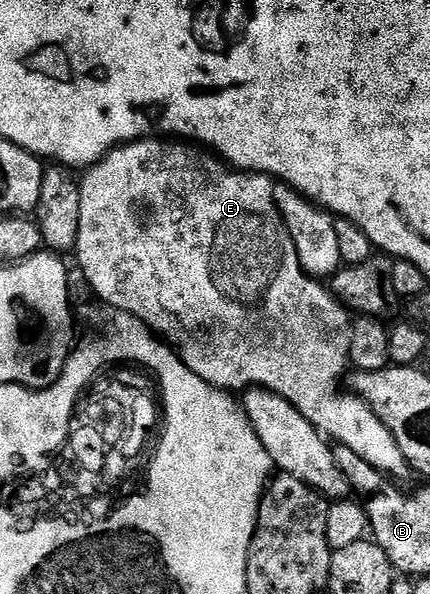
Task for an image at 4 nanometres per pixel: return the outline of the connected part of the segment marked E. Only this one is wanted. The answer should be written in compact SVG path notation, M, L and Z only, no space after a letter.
M156 135L145 137L143 141L130 141L117 145L115 149L109 151L107 157L103 157L99 163L91 166L83 176L84 175L85 177L82 177L82 180L79 182L80 194L82 195L82 223L78 227L78 243L74 250L74 258L76 257L77 263L80 264L80 269L84 272L84 277L88 280L89 287L105 301L103 303L105 306L114 309L121 309L122 311L126 311L130 315L137 317L140 322L143 325L148 326L148 328L151 329L165 345L168 345L179 355L180 361L186 363L186 367L190 367L190 371L194 371L194 375L198 375L198 379L210 383L216 389L223 389L225 391L237 391L236 389L240 389L239 391L247 391L253 387L268 389L272 393L277 393L282 399L286 399L296 410L299 411L300 414L302 414L302 416L305 417L307 421L310 422L310 424L316 426L321 433L331 438L336 445L350 447L350 451L354 451L354 455L358 455L358 459L370 463L375 469L379 469L381 473L385 473L387 477L401 479L400 477L413 476L414 470L412 466L408 464L406 455L402 455L402 447L398 447L394 435L380 422L378 415L374 415L372 408L370 408L361 397L355 395L347 395L348 397L344 397L343 391L340 390L340 380L343 379L344 372L349 372L350 369L348 356L350 355L350 335L352 334L353 318L350 316L349 310L344 308L343 303L334 296L331 288L329 288L327 284L321 283L317 278L311 277L302 267L302 263L298 259L298 247L294 247L294 239L290 235L290 231L286 227L286 223L282 219L282 215L276 206L273 178L266 176L265 173L246 173L243 171L237 171L225 164L219 156L213 155L211 152L205 151L203 148L197 147L195 144L189 143L187 140L161 139Z

